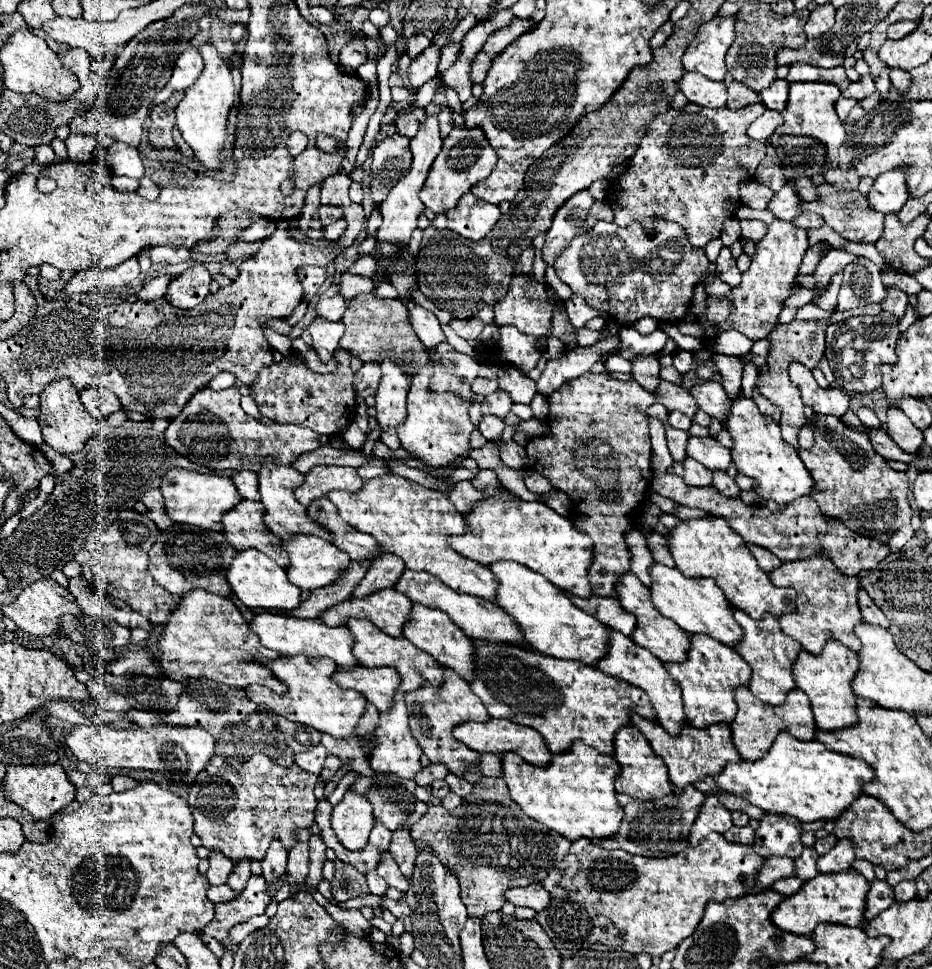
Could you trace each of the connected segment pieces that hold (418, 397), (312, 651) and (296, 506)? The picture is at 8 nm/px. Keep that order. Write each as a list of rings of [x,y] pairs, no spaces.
[[[428,362],[412,378],[412,386],[408,392],[408,420],[404,424],[400,424],[400,428],[396,428],[396,432],[398,432],[400,446],[412,458],[422,460],[426,464],[426,468],[432,468],[430,476],[448,482],[452,472],[440,474],[440,470],[462,466],[462,460],[468,458],[468,452],[472,450],[470,434],[476,426],[470,422],[470,416],[468,416],[470,404],[464,404],[464,400],[460,400],[460,396],[452,396],[448,392],[436,394],[436,392],[428,390],[432,368],[434,368],[434,362]]]
[[[262,612],[258,614],[252,622],[250,622],[252,632],[256,632],[260,636],[260,642],[270,648],[280,652],[282,656],[328,656],[332,658],[340,668],[356,668],[360,662],[358,658],[352,654],[352,646],[354,646],[354,636],[350,634],[350,630],[344,628],[332,628],[326,626],[322,620],[300,620],[300,618],[290,618],[290,616],[280,616],[280,614],[270,614],[270,612]]]
[[[266,464],[262,466],[262,470],[258,472],[258,482],[260,482],[260,494],[262,494],[262,504],[266,506],[266,516],[264,522],[268,524],[270,532],[274,532],[278,538],[286,540],[292,538],[296,534],[312,534],[312,536],[322,536],[332,540],[330,532],[320,526],[318,522],[314,522],[312,518],[308,518],[306,508],[296,500],[294,496],[294,488],[298,484],[304,484],[304,476],[300,472],[296,472],[292,466],[288,468],[280,468],[278,464]]]

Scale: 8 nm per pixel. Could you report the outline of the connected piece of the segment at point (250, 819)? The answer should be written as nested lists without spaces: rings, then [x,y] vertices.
[[[261,752],[243,763],[242,769],[227,764],[221,769],[228,770],[226,782],[220,778],[204,786],[194,784],[188,794],[194,816],[194,834],[200,836],[204,848],[222,852],[234,864],[240,860],[264,860],[274,838],[290,852],[296,844],[296,832],[314,824],[316,774],[296,768],[296,764],[290,770],[282,768]]]

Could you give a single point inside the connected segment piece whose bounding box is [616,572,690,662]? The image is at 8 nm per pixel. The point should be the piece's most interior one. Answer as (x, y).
(654, 632)

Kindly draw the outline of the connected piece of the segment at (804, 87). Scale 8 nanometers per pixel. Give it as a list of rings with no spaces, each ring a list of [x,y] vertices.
[[[790,84],[790,98],[788,108],[782,112],[784,124],[776,128],[778,134],[792,134],[792,136],[810,136],[824,144],[826,148],[826,162],[820,174],[824,174],[828,168],[838,166],[838,148],[844,142],[844,126],[840,118],[834,112],[834,102],[838,100],[840,90],[832,88],[832,84]]]

